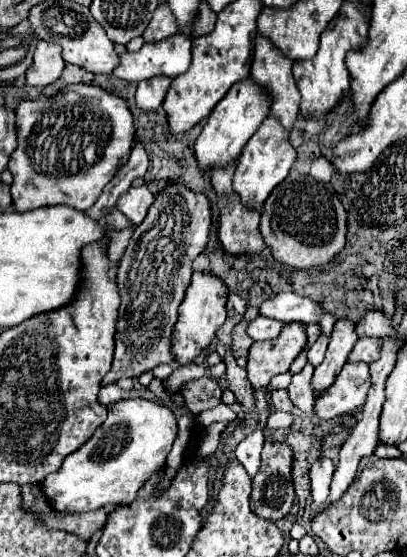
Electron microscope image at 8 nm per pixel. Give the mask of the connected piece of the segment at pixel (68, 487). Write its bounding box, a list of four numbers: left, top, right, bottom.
[40,399,176,513]

